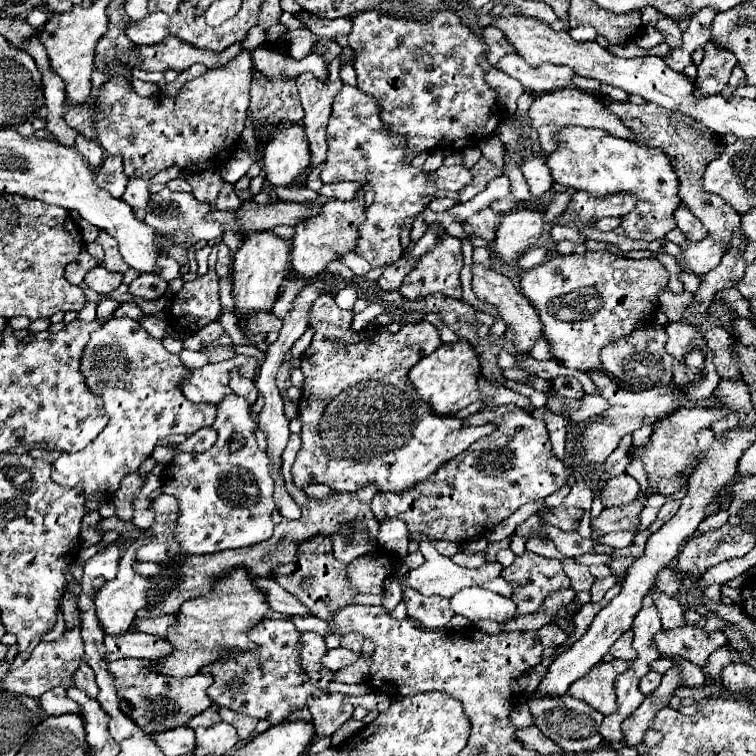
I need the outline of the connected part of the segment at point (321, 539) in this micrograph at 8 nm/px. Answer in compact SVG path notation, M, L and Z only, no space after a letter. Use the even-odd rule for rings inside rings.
M312 536L310 540L302 542L298 548L298 562L296 564L280 564L272 568L270 576L288 590L296 600L300 600L312 616L318 616L320 620L332 620L330 616L334 610L344 608L352 604L352 598L356 592L350 588L350 582L346 580L344 564L338 562L332 554L332 542L328 536Z

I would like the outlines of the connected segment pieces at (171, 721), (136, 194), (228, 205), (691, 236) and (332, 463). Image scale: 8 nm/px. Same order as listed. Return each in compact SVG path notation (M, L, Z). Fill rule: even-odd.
M122 658L108 662L110 674L114 674L114 686L118 692L120 708L130 716L146 734L164 732L176 726L186 726L186 722L206 708L210 708L212 700L208 698L206 690L212 684L210 674L194 674L190 678L172 678L162 676L154 668L146 666L148 660L136 660L136 658Z
M132 176L130 182L128 182L128 188L122 196L124 202L128 202L134 210L134 216L138 220L144 220L146 216L146 206L148 206L148 198L150 198L150 182L148 180L142 180L138 176Z
M224 182L222 190L218 192L218 198L216 198L216 202L214 202L214 208L216 208L216 210L236 210L236 208L238 208L238 202L240 202L240 198L234 194L232 184Z
M684 204L678 208L678 212L674 214L674 218L676 218L678 228L686 234L688 240L696 242L696 240L704 240L706 238L706 230L704 230L702 222Z
M328 284L328 288L324 290L324 294L320 294L318 300L310 306L310 320L308 320L308 322L310 322L310 326L314 326L314 338L312 338L312 342L310 342L310 345L306 348L304 354L302 354L302 366L300 366L302 374L304 374L304 378L306 378L306 380L304 380L304 386L302 386L302 400L300 400L300 404L298 404L298 418L300 418L300 422L302 422L302 432L300 432L302 444L300 444L300 450L298 450L296 460L294 460L294 464L292 464L292 470L290 470L290 472L292 472L292 478L294 478L294 484L296 484L298 488L304 488L304 486L316 482L316 484L326 484L326 486L330 486L330 488L336 490L336 492L354 492L356 488L362 488L362 486L366 486L368 482L374 482L374 484L378 486L380 492L386 492L386 490L390 490L390 492L400 492L400 490L406 490L406 488L410 488L410 486L416 486L418 482L422 482L424 478L428 478L430 474L434 474L434 472L440 468L440 464L444 464L446 460L458 456L458 454L464 452L472 442L476 442L476 440L488 436L488 434L494 430L494 424L466 426L460 418L436 416L436 414L432 412L432 408L416 394L416 388L414 388L412 382L408 380L410 368L412 368L420 358L432 354L432 352L442 344L436 326L432 326L430 322L420 322L420 324L406 324L406 326L402 326L400 332L396 332L396 334L390 334L384 326L368 326L368 328L362 330L362 332L354 332L354 330L350 330L352 312L340 310L340 308L336 306L336 302L334 302L334 292L336 292L334 286Z

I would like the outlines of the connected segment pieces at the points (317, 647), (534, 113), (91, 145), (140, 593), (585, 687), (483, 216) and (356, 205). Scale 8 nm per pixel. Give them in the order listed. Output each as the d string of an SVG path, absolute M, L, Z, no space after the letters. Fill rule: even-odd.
M304 632L302 634L302 668L312 676L314 682L320 682L320 688L326 688L334 680L334 672L330 672L322 664L322 652L326 652L324 638L314 634L314 632Z
M562 88L558 92L548 92L540 98L536 98L532 102L532 108L528 114L530 114L534 130L540 134L540 144L542 144L544 154L550 154L550 152L554 152L554 148L558 148L558 142L554 140L554 132L560 132L564 126L602 128L602 130L608 130L610 134L620 136L620 138L628 138L628 140L634 138L634 132L630 128L626 128L622 124L622 120L618 120L612 112L606 112L606 104L598 96L578 90L578 88Z
M78 134L76 138L76 150L90 164L90 168L98 168L104 160L104 150L100 148L100 144L96 140L86 140L82 134Z
M142 534L142 538L136 540L136 542L126 550L126 554L122 556L120 568L118 568L118 576L116 576L114 580L106 582L104 588L96 594L96 600L94 600L94 602L96 602L96 616L98 616L98 622L100 622L102 630L104 630L104 634L110 634L110 636L120 636L120 634L124 634L124 632L130 628L132 620L136 618L136 612L138 612L140 608L144 608L146 602L148 602L148 596L150 596L150 592L152 592L152 584L150 584L150 580L148 580L146 576L140 576L140 574L136 574L136 572L132 570L132 564L136 562L134 552L136 552L136 548L142 546L142 544L144 544L144 534Z
M612 660L612 662L598 662L586 676L576 680L568 694L584 700L588 706L602 714L612 714L616 710L616 694L614 694L614 680L618 674L626 672L632 662L628 660Z
M484 208L482 212L474 214L474 216L468 220L468 224L472 226L474 236L478 236L478 238L482 238L482 240L486 240L486 242L492 242L494 236L496 236L498 218L500 218L500 216L494 214L494 210Z
M360 190L352 200L328 200L318 216L312 216L296 226L296 236L292 238L292 268L296 276L314 278L324 270L330 260L350 252L356 246L358 230L356 226L364 220L364 192Z

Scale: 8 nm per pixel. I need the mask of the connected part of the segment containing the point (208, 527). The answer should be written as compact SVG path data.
M226 396L218 406L216 420L212 428L218 432L216 444L202 454L178 454L168 466L166 476L162 476L162 492L178 500L178 520L174 524L174 540L178 540L180 552L184 554L214 554L232 548L246 548L266 542L272 536L272 510L276 508L272 492L274 482L268 470L268 456L256 446L256 416L250 412L250 404L238 396Z

